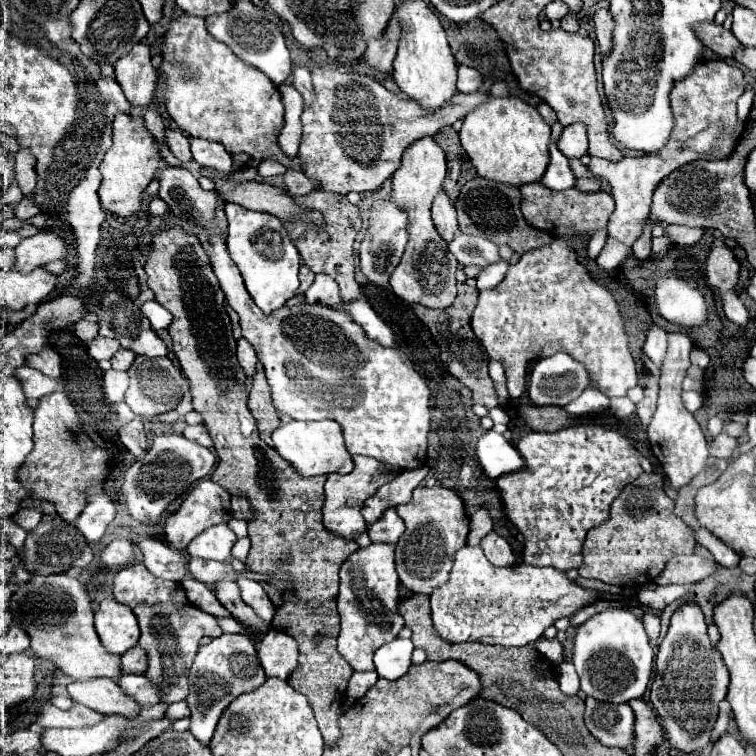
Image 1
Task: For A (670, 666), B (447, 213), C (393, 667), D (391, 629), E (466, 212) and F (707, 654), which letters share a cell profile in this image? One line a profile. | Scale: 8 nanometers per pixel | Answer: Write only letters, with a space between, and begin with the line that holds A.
A F
B
C
D
E

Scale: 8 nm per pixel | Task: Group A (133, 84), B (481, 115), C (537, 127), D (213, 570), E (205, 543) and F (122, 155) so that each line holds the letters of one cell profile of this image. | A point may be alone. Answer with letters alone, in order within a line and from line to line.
A
B C
D
E
F

